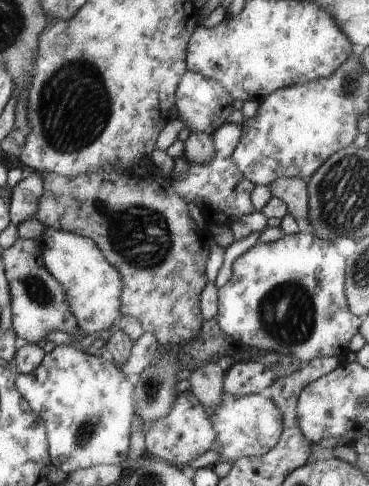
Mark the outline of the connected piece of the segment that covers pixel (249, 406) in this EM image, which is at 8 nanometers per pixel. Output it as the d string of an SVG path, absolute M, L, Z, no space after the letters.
M222 392L223 402L215 409L208 409L217 432L214 448L221 454L223 464L231 465L241 458L261 457L270 453L283 436L284 418L281 410L272 399L261 395L235 397Z

